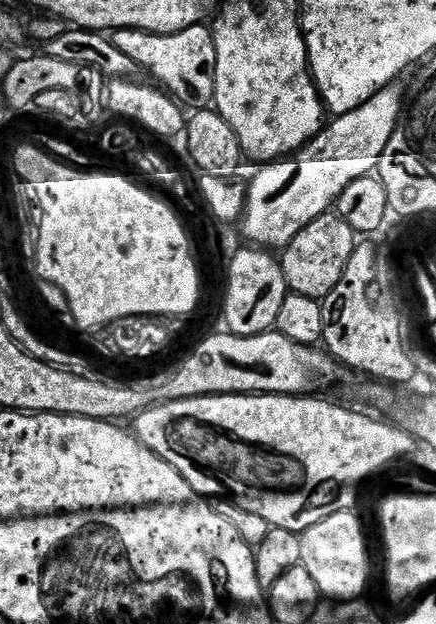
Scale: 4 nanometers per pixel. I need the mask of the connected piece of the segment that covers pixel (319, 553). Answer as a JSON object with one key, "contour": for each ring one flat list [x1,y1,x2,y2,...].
{"contour":[[355,511,329,515,329,519,321,519,313,527,301,534,301,564,309,575,313,575,313,583,317,583,320,594,324,598,332,597,335,601,351,603,367,589,367,541,363,538,363,525]]}

